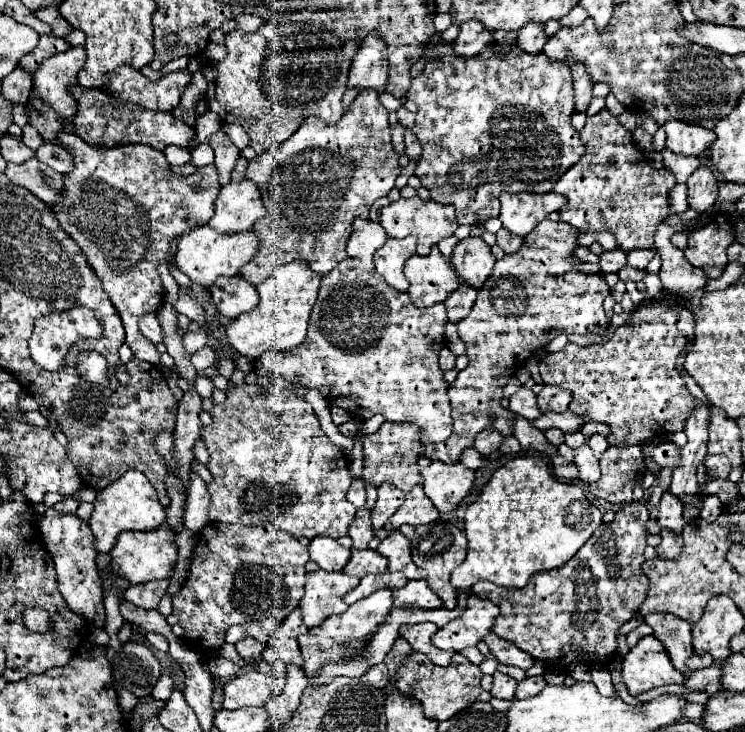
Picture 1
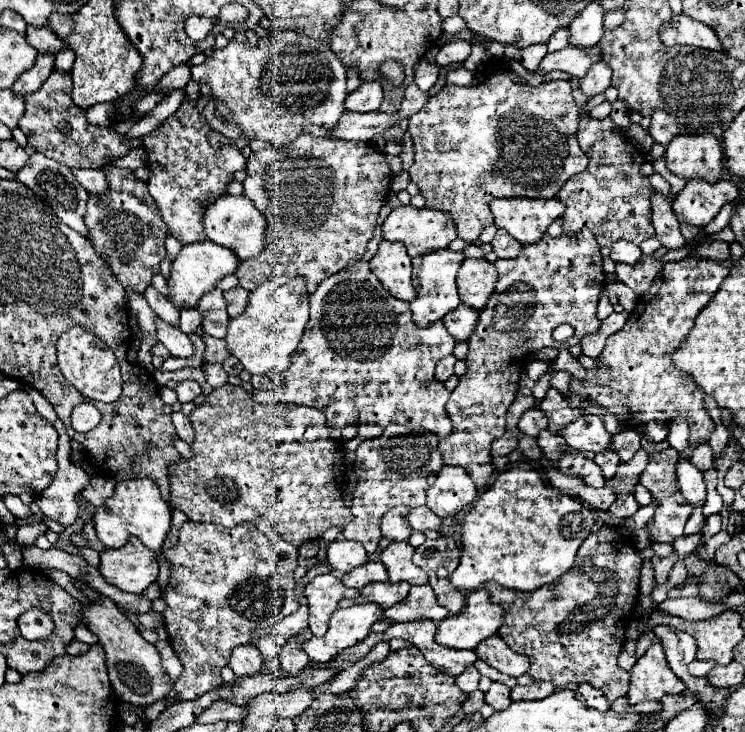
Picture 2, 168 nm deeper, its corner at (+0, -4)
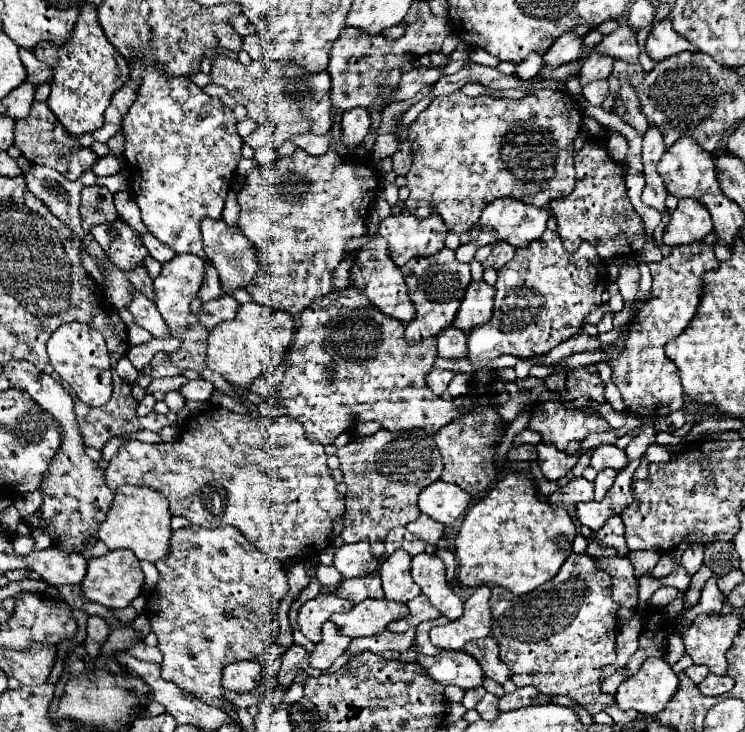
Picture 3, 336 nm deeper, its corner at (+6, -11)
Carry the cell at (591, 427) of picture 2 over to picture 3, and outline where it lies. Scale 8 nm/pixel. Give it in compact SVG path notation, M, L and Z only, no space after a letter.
M602 443L598 449L594 449L594 455L592 455L592 461L590 465L596 469L596 471L602 471L602 469L614 469L614 471L622 471L624 467L628 467L628 457L622 449L618 449L616 445L606 445Z

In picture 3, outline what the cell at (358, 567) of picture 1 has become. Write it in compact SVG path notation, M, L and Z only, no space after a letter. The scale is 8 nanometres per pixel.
M366 575L356 579L344 579L336 589L336 595L342 599L350 599L352 603L360 603L364 599L382 599L382 583L378 575Z

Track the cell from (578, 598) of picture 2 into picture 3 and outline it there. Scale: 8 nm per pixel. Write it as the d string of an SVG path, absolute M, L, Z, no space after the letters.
M572 553L572 555L564 561L564 567L560 567L560 571L556 573L554 579L550 579L544 587L538 587L536 591L530 591L528 595L512 595L512 593L508 593L508 589L494 587L494 589L492 589L492 597L490 597L490 607L492 607L492 633L490 633L490 635L498 641L498 647L500 647L500 661L504 661L504 663L512 669L510 679L514 681L516 687L534 685L540 693L570 697L572 701L576 701L578 705L582 705L590 715L600 713L600 711L604 711L608 705L614 703L614 695L604 695L604 693L600 691L600 683L602 683L600 673L602 673L602 667L604 667L604 665L616 661L614 641L616 641L616 633L618 633L618 617L616 617L618 605L612 601L612 581L610 581L610 575L604 573L604 571L600 571L600 569L596 569L592 557L588 557L586 553L582 553L582 555Z

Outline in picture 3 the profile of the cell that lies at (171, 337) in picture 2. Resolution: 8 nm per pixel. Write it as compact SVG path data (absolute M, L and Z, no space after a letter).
M132 287L132 303L128 309L134 315L134 323L148 329L152 333L152 337L158 337L158 339L168 337L168 329L156 309L156 305L134 287Z

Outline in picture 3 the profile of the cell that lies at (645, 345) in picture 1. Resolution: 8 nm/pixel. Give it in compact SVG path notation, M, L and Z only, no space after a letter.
M706 243L672 247L670 257L658 263L650 263L654 279L652 299L630 321L626 349L620 353L618 359L610 361L614 371L612 381L620 389L626 411L630 415L638 415L642 419L658 419L682 409L684 391L680 385L680 375L676 365L664 355L664 347L670 339L676 339L696 315L702 293L702 273L716 269L718 265L720 261L714 257L712 245Z

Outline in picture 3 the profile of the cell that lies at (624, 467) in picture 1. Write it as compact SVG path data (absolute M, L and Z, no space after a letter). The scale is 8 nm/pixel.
M612 517L600 531L594 531L590 539L598 541L602 547L616 549L616 553L620 557L628 557L630 555L630 549L628 549L626 539L624 539L624 523L622 523L620 517Z

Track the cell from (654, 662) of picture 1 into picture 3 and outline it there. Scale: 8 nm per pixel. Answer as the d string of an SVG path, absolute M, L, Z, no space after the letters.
M650 657L642 663L640 671L622 681L616 693L616 705L620 709L634 709L644 715L656 715L664 711L664 705L678 691L678 677L664 659Z

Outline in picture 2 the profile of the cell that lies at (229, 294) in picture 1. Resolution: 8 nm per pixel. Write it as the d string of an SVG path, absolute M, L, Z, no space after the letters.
M236 286L228 292L224 292L224 300L226 300L226 308L228 308L228 316L234 318L238 314L242 314L248 306L248 290L244 290L242 286Z

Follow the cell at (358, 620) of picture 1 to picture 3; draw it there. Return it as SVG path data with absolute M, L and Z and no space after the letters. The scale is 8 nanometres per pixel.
M326 621L322 625L322 641L316 645L316 649L310 653L308 661L312 667L326 671L332 667L332 663L348 649L350 637L344 637L338 633L336 625L332 621Z

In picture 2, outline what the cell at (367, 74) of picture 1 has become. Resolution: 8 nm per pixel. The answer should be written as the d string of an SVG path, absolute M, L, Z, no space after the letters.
M364 80L360 88L348 94L346 98L346 110L352 112L374 112L380 108L384 98L384 88L376 80Z

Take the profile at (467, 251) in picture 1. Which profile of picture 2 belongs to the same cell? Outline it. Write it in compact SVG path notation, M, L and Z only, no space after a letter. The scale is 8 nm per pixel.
M464 258L462 268L458 270L460 300L476 310L482 310L496 288L496 280L496 268L486 258Z

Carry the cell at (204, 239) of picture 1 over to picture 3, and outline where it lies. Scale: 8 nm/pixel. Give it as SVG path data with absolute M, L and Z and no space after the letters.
M176 255L172 261L162 265L160 275L154 279L154 303L162 315L162 319L168 325L168 331L172 337L176 337L180 341L180 349L170 353L170 361L172 365L176 365L178 369L192 369L198 371L206 381L210 381L214 385L216 391L222 391L226 395L230 395L232 399L236 399L236 391L234 387L220 375L212 373L204 359L206 359L206 339L208 339L208 329L204 329L198 319L192 315L190 311L190 303L192 299L198 295L200 285L204 281L204 273L206 273L206 259L200 259L196 255Z

